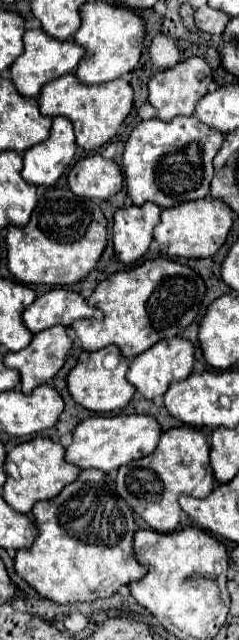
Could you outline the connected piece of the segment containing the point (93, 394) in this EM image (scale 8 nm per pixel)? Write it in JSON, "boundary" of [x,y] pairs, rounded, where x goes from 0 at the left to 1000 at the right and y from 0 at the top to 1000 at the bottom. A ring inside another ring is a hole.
{"boundary":[[[477,539],[435,542],[418,548],[377,552],[368,567],[326,567],[293,580],[293,586],[276,592],[285,595],[285,611],[293,611],[301,623],[335,636],[351,636],[368,642],[393,642],[393,645],[494,645],[494,642],[510,642],[544,630],[544,623],[552,623],[552,617],[569,611],[527,595],[527,589],[519,589],[527,580],[536,580],[536,564],[502,555],[494,542],[477,542]],[[460,558],[477,558],[485,567],[452,567]]]}

